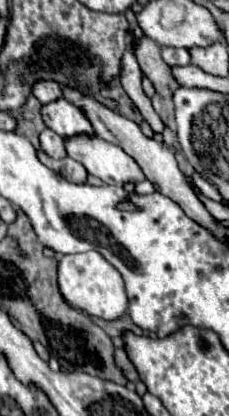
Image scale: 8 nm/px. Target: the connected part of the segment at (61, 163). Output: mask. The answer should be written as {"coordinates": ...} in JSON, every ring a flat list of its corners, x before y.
{"coordinates":[[37,149,37,157,43,165,47,165,49,169,53,169,55,173,61,173,61,177,65,177,71,183,85,183,87,181,87,169,83,165,79,165,79,161,71,159,71,157,63,157,63,159,51,159,43,149]]}

